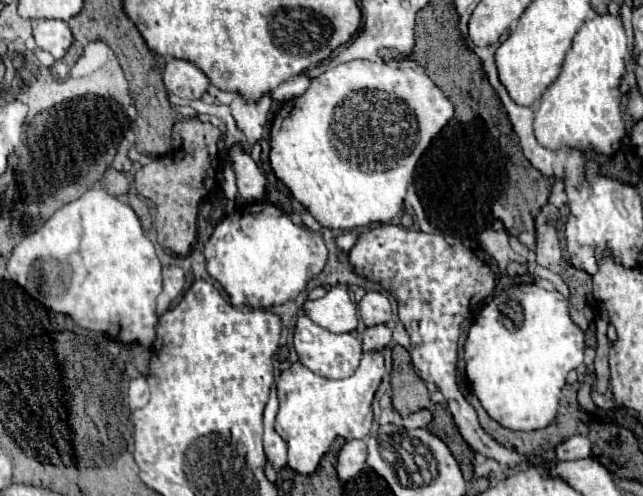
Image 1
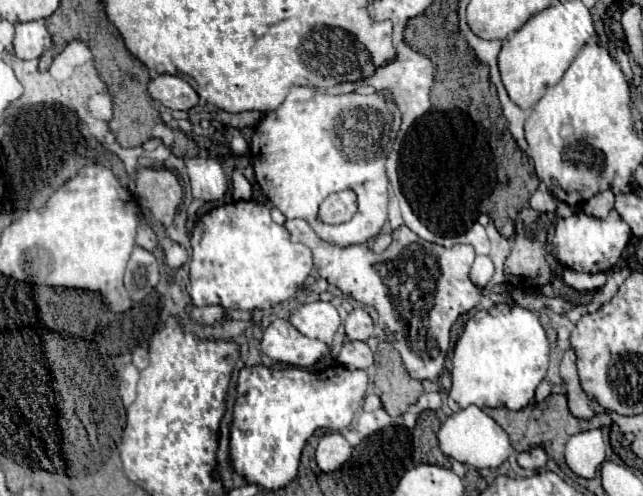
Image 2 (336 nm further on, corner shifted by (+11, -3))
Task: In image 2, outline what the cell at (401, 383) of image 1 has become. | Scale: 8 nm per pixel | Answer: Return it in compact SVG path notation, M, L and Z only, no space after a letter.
M380 350L386 356L380 358L380 366L376 372L376 394L380 396L384 410L390 416L400 416L408 410L408 406L416 404L416 400L420 398L422 390L422 382L410 378L410 374L406 372L400 356L394 352L396 350Z

